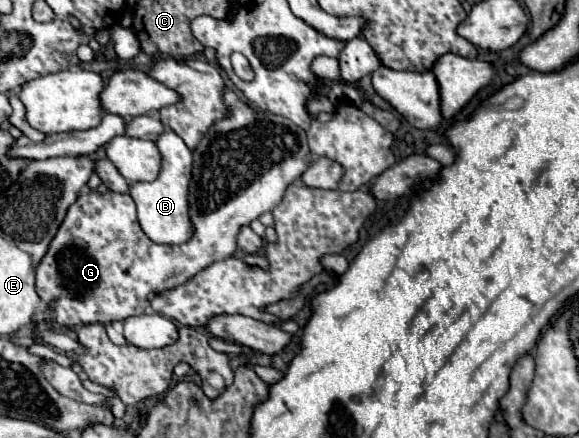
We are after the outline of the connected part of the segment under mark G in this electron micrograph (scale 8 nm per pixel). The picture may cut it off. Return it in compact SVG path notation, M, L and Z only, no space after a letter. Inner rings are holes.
M225 89L225 105L231 111L229 119L215 123L209 133L201 139L193 151L193 179L189 187L189 215L195 227L193 237L183 245L157 245L153 243L137 223L135 203L129 195L121 193L97 193L87 191L77 197L69 207L61 227L57 229L45 257L37 265L37 293L49 305L55 315L55 321L63 327L81 327L87 323L113 323L125 321L133 315L149 313L151 297L183 285L193 275L205 267L227 259L237 249L237 233L243 225L249 225L259 215L273 211L283 195L287 185L305 173L311 165L313 155L307 145L307 135L301 127L289 119L265 111L255 111L243 103L235 91Z

